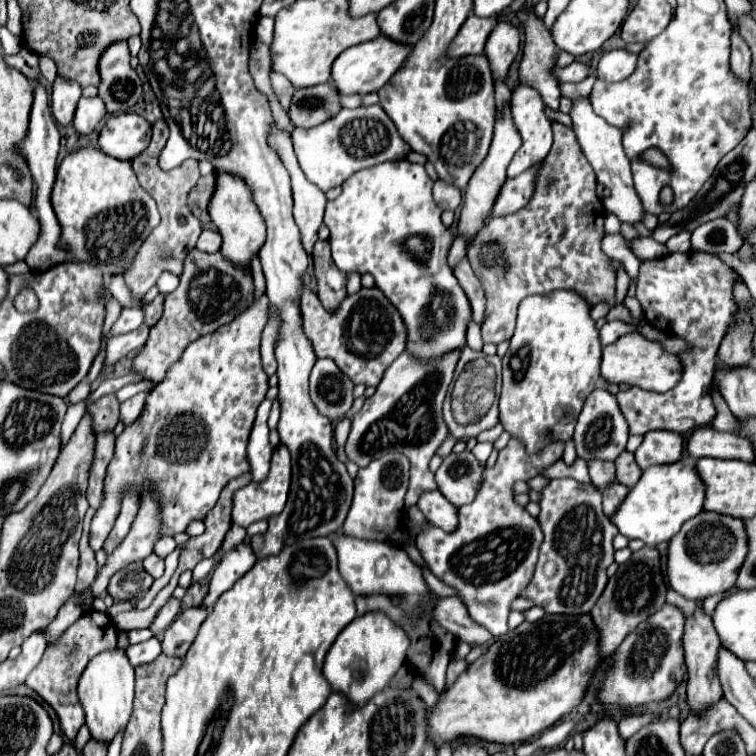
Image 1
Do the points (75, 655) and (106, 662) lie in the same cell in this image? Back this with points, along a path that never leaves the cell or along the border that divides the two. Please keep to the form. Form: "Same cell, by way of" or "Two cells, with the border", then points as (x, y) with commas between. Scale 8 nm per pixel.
Two cells, with the border (86, 724), (86, 717), (76, 694), (79, 679), (87, 665), (97, 655), (105, 651), (114, 651), (117, 648)

